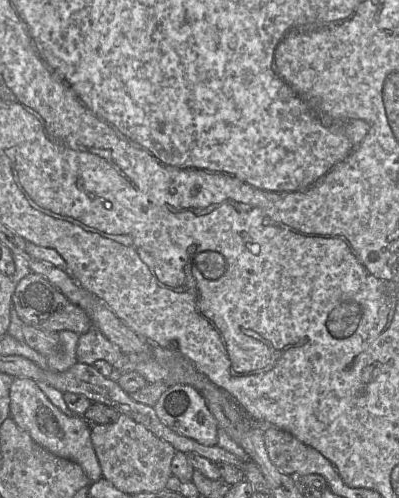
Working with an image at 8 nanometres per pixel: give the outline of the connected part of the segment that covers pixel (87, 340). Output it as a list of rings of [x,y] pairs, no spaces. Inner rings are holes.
[[[95,327],[88,332],[81,334],[78,340],[76,358],[78,362],[92,365],[97,360],[104,360],[114,366],[115,377],[121,369],[123,353],[120,348],[109,341]]]

